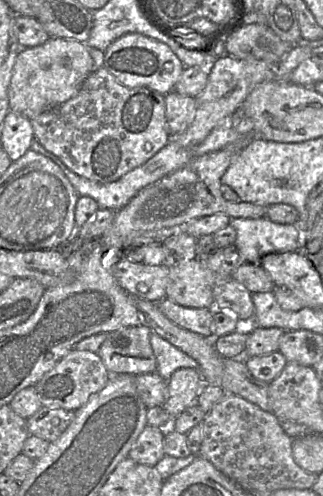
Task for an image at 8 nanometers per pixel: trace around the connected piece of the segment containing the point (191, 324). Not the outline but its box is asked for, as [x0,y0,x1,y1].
[157,298,213,339]

